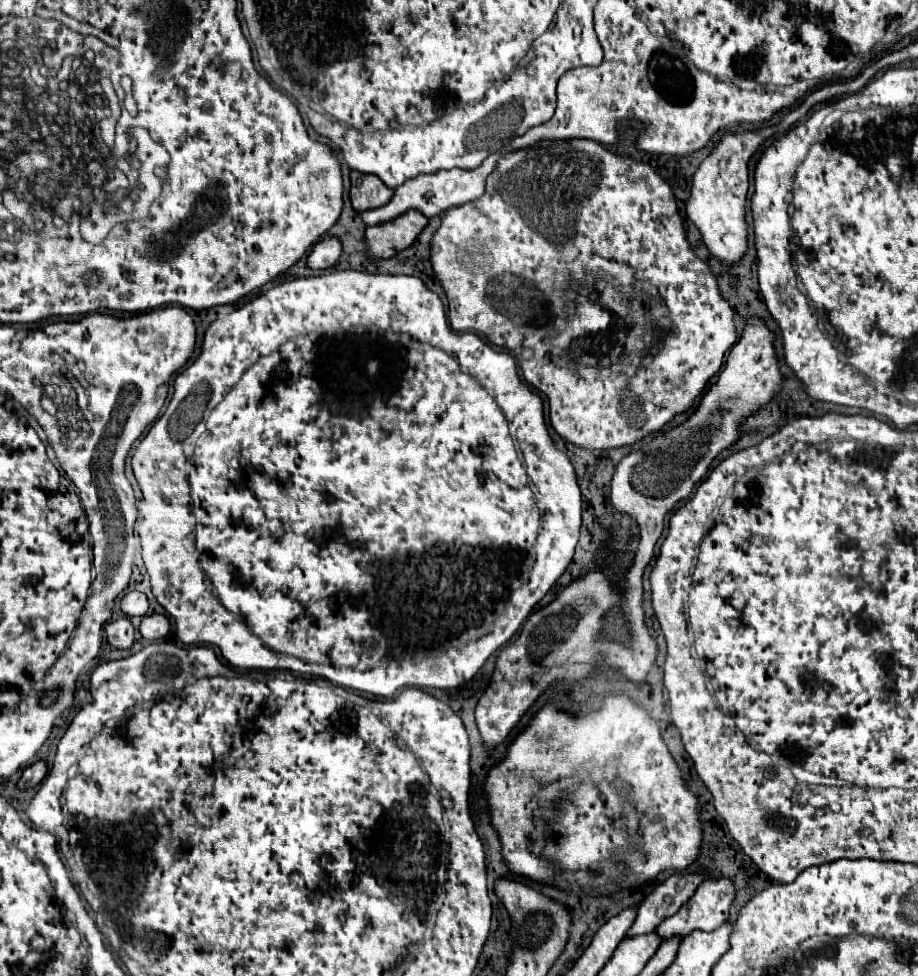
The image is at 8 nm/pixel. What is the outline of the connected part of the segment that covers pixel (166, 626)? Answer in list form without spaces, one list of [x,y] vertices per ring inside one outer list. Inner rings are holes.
[[[164,614],[144,616],[140,622],[140,634],[146,640],[162,640],[170,632],[170,620]]]

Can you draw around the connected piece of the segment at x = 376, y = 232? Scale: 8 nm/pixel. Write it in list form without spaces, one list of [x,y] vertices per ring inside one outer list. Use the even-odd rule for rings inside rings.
[[[408,210],[408,214],[402,214],[400,218],[394,218],[392,222],[382,222],[380,226],[366,228],[366,244],[368,254],[374,258],[390,258],[396,252],[408,248],[416,236],[424,230],[428,224],[428,218],[424,218],[416,210]]]

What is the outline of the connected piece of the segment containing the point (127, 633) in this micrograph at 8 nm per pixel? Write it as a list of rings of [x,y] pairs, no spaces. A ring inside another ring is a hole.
[[[128,618],[112,620],[106,624],[106,640],[114,648],[130,648],[134,642],[134,626]]]

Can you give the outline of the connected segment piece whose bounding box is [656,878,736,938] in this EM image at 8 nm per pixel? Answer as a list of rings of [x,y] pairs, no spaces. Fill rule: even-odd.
[[[716,878],[716,880],[706,880],[698,886],[698,890],[694,892],[694,896],[670,918],[666,918],[658,928],[656,932],[662,936],[662,938],[670,938],[670,936],[686,936],[690,934],[692,930],[714,930],[718,928],[720,924],[724,924],[728,920],[728,914],[730,914],[730,906],[736,898],[736,888],[734,888],[734,882],[730,878]]]

